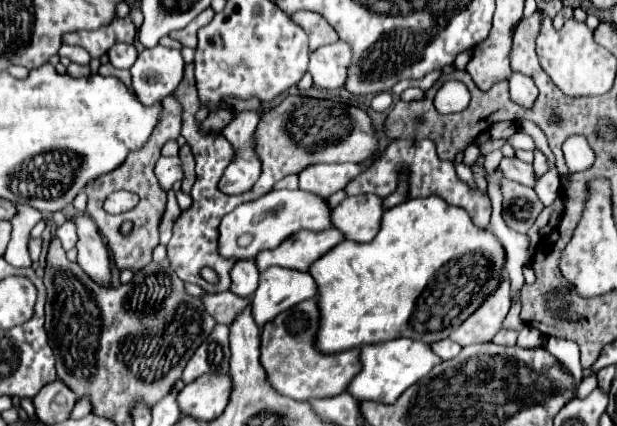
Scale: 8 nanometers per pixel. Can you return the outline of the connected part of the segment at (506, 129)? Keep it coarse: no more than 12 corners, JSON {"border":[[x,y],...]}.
{"border":[[516,122],[494,123],[492,140],[506,139],[516,133]]}

